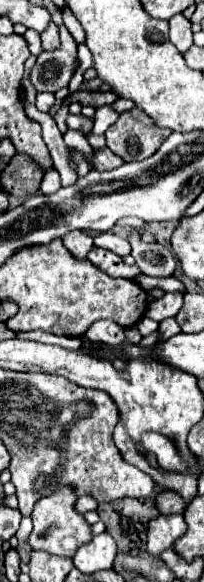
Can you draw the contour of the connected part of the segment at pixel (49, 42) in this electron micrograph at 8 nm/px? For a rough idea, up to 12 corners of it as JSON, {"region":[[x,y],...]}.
{"region":[[50,21],[48,29],[40,33],[42,49],[54,51],[60,45],[58,25]]}

